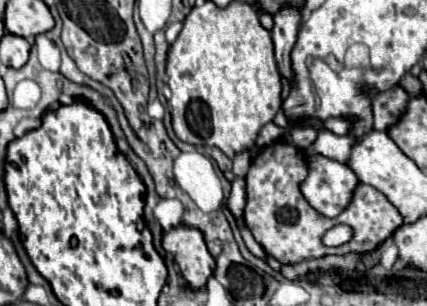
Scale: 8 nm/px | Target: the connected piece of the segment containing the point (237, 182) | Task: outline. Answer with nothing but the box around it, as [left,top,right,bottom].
[228,178,246,218]

